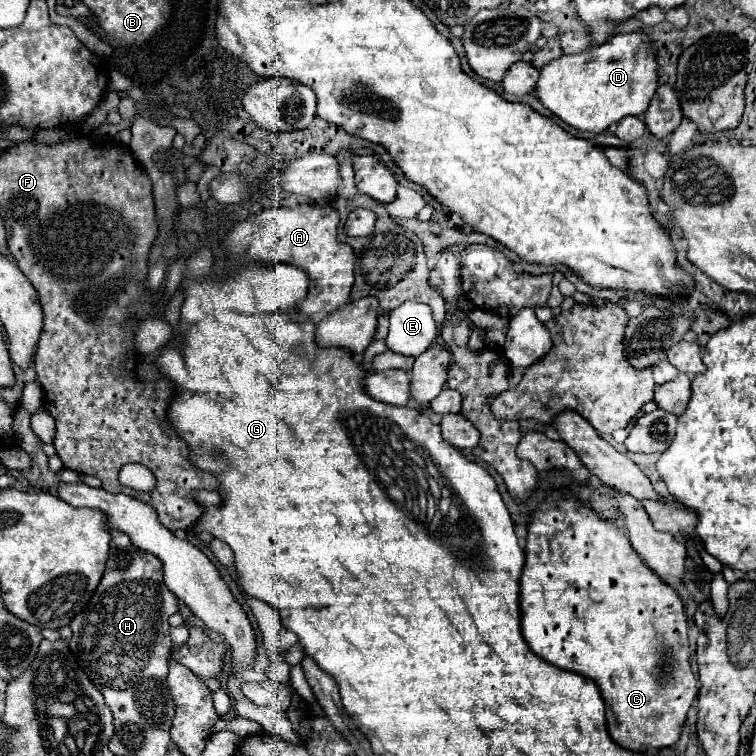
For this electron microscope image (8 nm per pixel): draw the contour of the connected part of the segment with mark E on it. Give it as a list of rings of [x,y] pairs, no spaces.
[[[407,301],[389,313],[389,321],[387,347],[401,355],[421,355],[439,335],[431,307],[425,303]]]

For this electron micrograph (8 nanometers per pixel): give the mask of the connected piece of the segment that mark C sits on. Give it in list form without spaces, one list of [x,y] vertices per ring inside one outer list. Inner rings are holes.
[[[571,489],[549,491],[545,501],[539,503],[539,507],[529,517],[525,567],[521,573],[519,607],[521,607],[521,631],[523,631],[523,637],[525,637],[527,645],[531,647],[531,651],[535,651],[535,655],[539,655],[543,661],[547,661],[555,667],[575,671],[575,673],[585,675],[597,683],[601,697],[607,705],[607,725],[609,725],[609,733],[611,733],[615,743],[619,743],[625,749],[633,749],[633,751],[641,751],[645,747],[659,747],[661,749],[661,747],[669,747],[669,745],[677,743],[677,739],[681,735],[681,727],[685,723],[685,715],[699,693],[697,679],[691,671],[691,651],[689,651],[689,637],[687,637],[687,621],[685,621],[683,603],[681,603],[679,595],[675,593],[675,589],[669,587],[665,581],[661,581],[659,575],[655,575],[655,571],[651,571],[639,559],[639,555],[631,549],[631,543],[627,539],[625,529],[611,519],[599,517],[599,513],[595,509],[587,507],[585,503],[581,503],[573,495]]]

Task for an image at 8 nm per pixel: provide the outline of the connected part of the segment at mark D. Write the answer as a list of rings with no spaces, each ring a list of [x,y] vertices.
[[[631,31],[631,33],[619,33],[615,39],[609,39],[603,43],[603,47],[589,47],[583,53],[575,55],[563,55],[551,63],[547,63],[541,69],[541,77],[537,81],[537,97],[541,103],[555,113],[565,123],[581,129],[581,131],[593,131],[601,133],[609,129],[613,123],[619,123],[627,115],[643,115],[647,111],[649,101],[659,85],[657,75],[657,47],[649,39],[643,39],[643,31]]]

